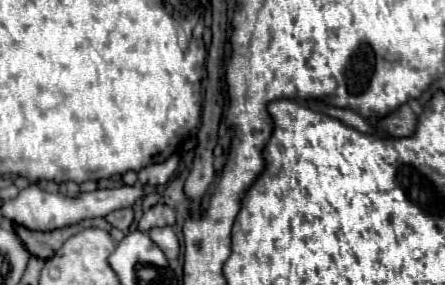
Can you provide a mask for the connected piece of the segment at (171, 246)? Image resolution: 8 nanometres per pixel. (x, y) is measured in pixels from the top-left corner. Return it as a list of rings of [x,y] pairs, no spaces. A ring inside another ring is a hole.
[[[164,226],[164,228],[152,228],[150,232],[150,238],[160,246],[160,250],[166,254],[168,260],[176,260],[178,254],[180,254],[180,244],[178,244],[178,238],[174,234],[174,230],[170,226]]]

